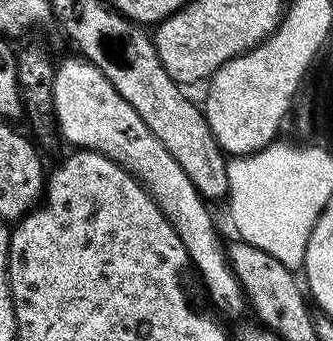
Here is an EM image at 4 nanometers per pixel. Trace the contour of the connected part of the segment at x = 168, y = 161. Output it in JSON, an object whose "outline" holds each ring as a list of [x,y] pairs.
{"outline":[[[84,57],[76,58],[58,62],[53,76],[53,115],[57,119],[60,138],[74,143],[74,148],[98,151],[118,163],[124,171],[132,173],[157,202],[157,208],[169,218],[170,225],[189,253],[192,266],[197,266],[205,278],[205,287],[212,301],[231,313],[245,309],[247,300],[229,268],[227,247],[224,242],[221,244],[221,237],[213,224],[210,204],[202,199],[191,177],[179,169],[179,161],[167,153],[155,133],[143,125],[143,117],[119,97],[101,70]]]}

